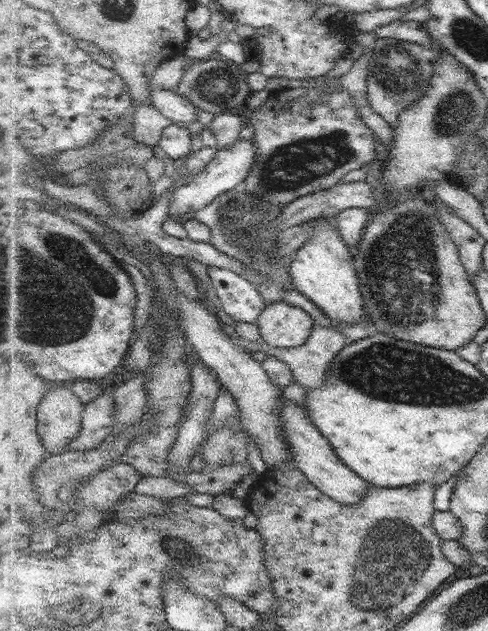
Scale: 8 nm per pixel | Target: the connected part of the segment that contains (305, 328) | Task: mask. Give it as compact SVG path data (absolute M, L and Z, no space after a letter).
M287 300L268 305L259 322L263 339L269 345L288 349L309 341L315 325L316 320L308 310Z

